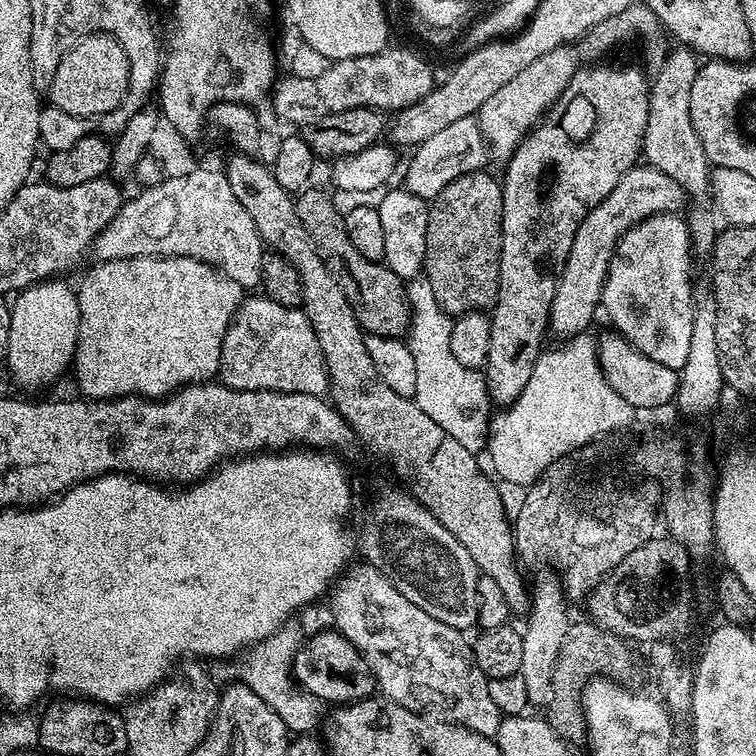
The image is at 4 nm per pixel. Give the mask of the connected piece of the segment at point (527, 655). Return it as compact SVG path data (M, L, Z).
M548 570L544 580L540 580L530 590L530 611L527 613L528 625L522 628L522 666L518 675L526 682L529 705L547 705L550 698L550 678L554 678L554 662L558 662L558 650L566 638L570 623L568 617L569 601L565 597L561 577Z

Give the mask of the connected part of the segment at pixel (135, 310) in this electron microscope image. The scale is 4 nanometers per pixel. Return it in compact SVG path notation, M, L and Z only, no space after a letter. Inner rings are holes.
M139 256L125 260L106 260L93 263L93 268L78 284L76 297L80 307L80 337L76 343L74 372L76 380L85 397L94 400L111 400L118 396L143 396L145 398L163 398L176 391L177 388L193 382L208 382L219 377L220 359L222 358L222 342L226 338L226 330L231 326L232 319L245 299L245 289L235 284L229 276L221 274L210 264L203 264L194 258L185 256Z

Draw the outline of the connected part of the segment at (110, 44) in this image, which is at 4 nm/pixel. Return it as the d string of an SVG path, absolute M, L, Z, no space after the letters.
M94 32L84 36L69 48L59 60L58 70L48 86L52 105L63 115L77 116L92 120L123 105L131 88L132 68L125 48L117 40L104 32Z

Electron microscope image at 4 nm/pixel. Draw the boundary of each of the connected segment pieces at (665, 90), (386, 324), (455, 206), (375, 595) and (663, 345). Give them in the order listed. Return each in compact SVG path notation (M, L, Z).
M676 46L669 51L663 64L659 65L656 77L653 75L648 89L648 121L644 131L642 156L653 168L670 174L678 186L682 186L689 197L696 196L710 184L710 165L698 142L698 130L690 122L690 90L694 87L696 71L701 61L690 48Z
M309 186L295 197L298 218L302 218L302 226L306 226L306 234L310 234L310 242L314 242L314 250L318 250L318 258L326 262L326 270L334 274L334 282L342 286L342 294L350 302L356 315L356 321L365 333L374 336L403 337L412 323L412 310L408 306L408 289L405 281L394 274L388 265L370 258L362 258L354 246L350 246L350 234L346 234L344 214L335 209L331 191L323 192L317 186Z
M488 170L467 172L446 186L431 201L426 226L423 275L449 316L491 309L500 289L502 258L502 198L504 189Z
M367 562L358 564L345 571L335 581L330 592L332 616L336 619L335 631L341 632L363 653L373 676L376 677L377 689L396 704L413 710L437 708L438 711L445 712L440 714L447 717L451 723L460 724L483 736L495 737L502 713L490 698L489 679L474 658L469 637L464 637L467 635L461 629L446 626L446 622L438 622L438 618L426 614L426 610L414 606L414 602L410 602L410 598L406 598L406 594L402 594L402 590L394 586L390 577L382 574L371 564Z
M661 212L658 216L651 216L642 222L638 222L622 237L616 247L616 253L612 256L612 261L606 274L606 282L604 283L602 308L603 311L608 311L608 316L612 319L611 327L619 332L624 339L630 341L642 354L646 354L646 358L654 358L654 362L662 362L662 366L670 366L677 370L683 369L684 367L686 357L690 354L690 338L694 335L696 300L694 299L694 295L692 296L692 256L694 257L694 245L687 219L680 214Z

